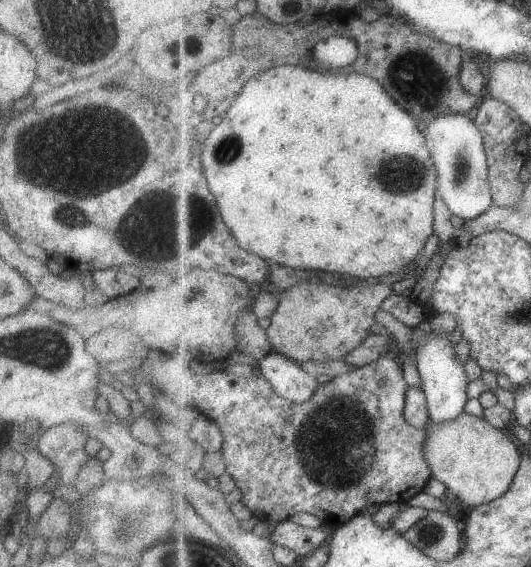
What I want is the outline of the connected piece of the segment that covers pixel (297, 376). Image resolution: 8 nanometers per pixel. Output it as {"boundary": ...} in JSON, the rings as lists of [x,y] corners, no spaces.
{"boundary":[[[274,350],[260,360],[261,372],[277,391],[297,403],[308,402],[321,387],[318,378],[302,368],[299,361]]]}

